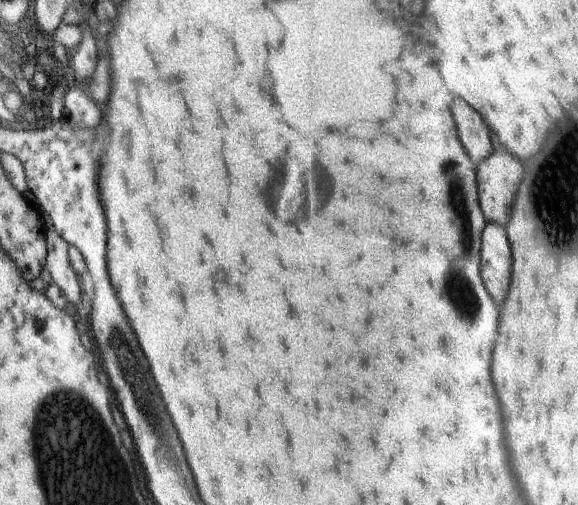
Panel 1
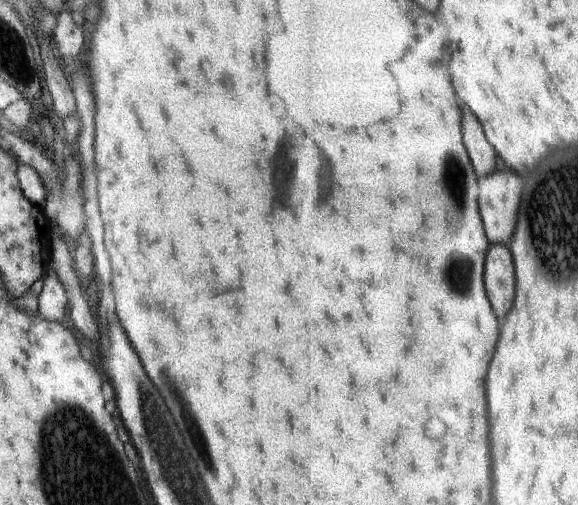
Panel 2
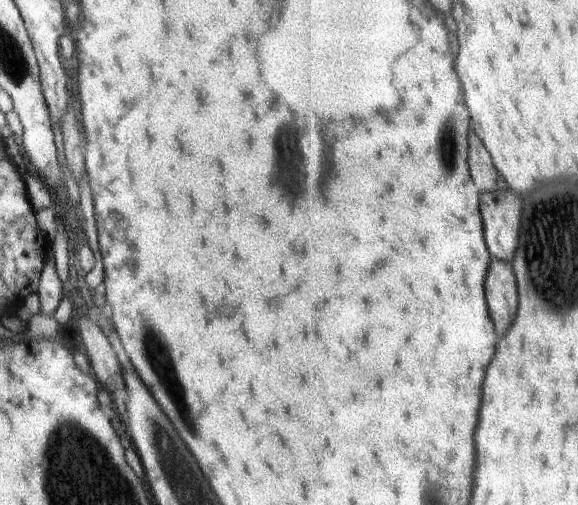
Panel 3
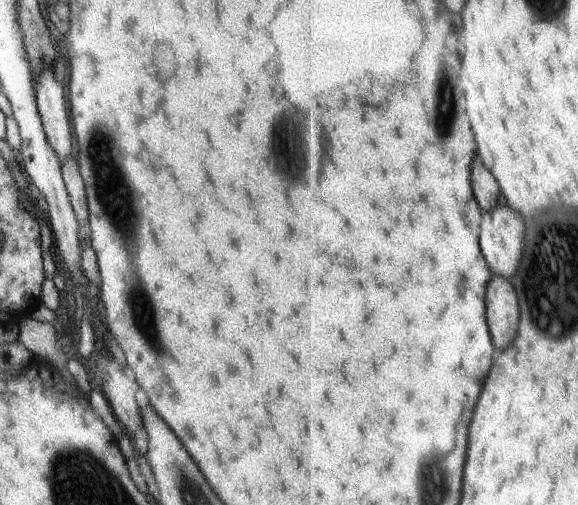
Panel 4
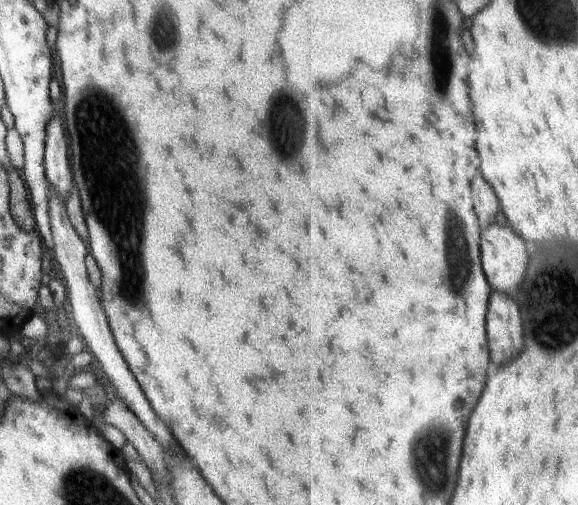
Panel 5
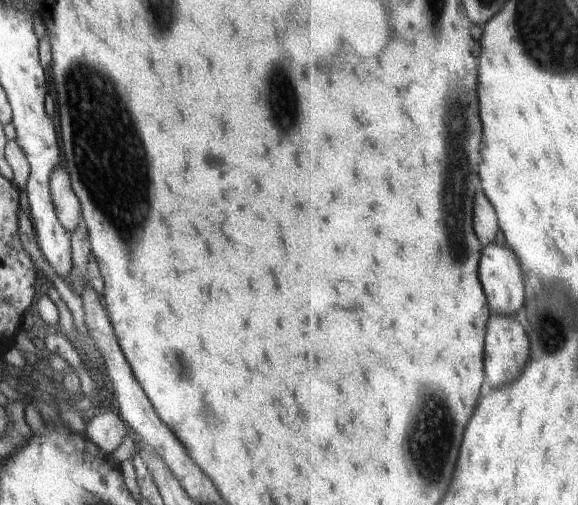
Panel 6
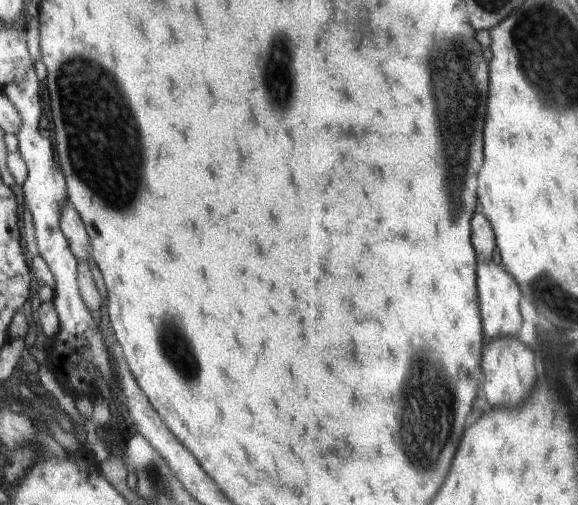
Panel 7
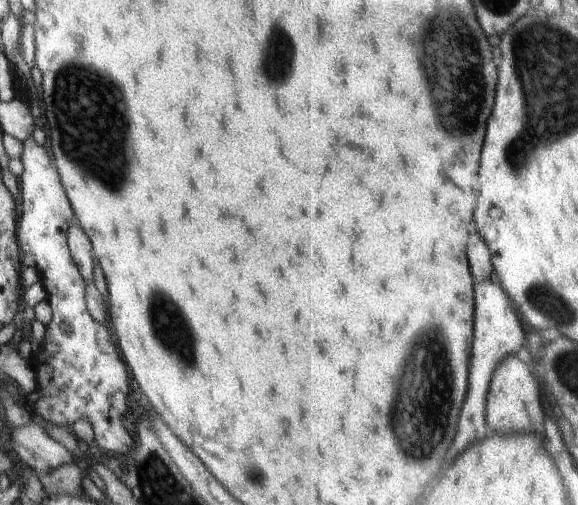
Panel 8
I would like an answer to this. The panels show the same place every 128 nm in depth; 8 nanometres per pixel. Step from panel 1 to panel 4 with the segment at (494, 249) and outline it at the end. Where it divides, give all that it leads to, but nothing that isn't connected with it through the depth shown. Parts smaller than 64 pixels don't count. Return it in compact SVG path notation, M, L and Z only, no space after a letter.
M495 274L488 287L488 314L497 350L506 350L520 330L520 300L514 284Z

